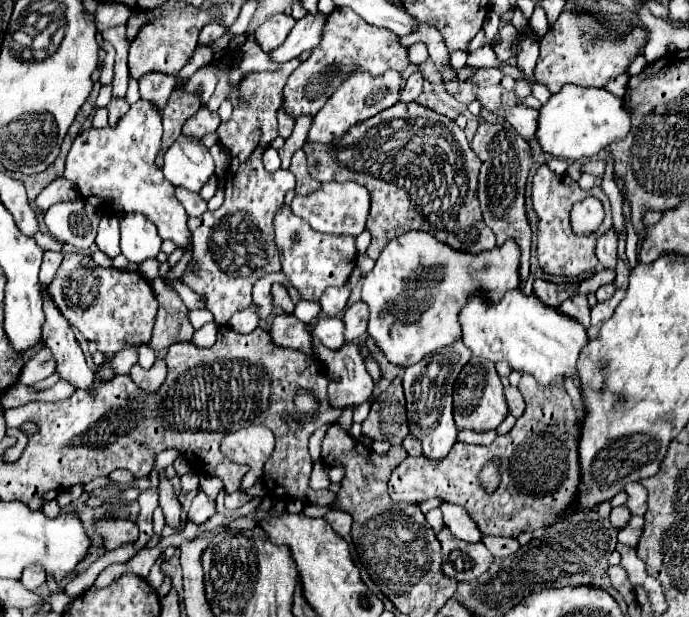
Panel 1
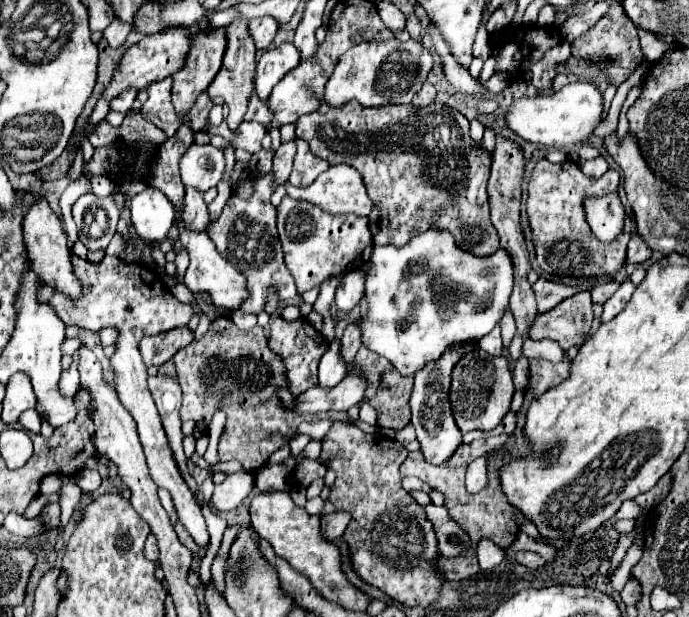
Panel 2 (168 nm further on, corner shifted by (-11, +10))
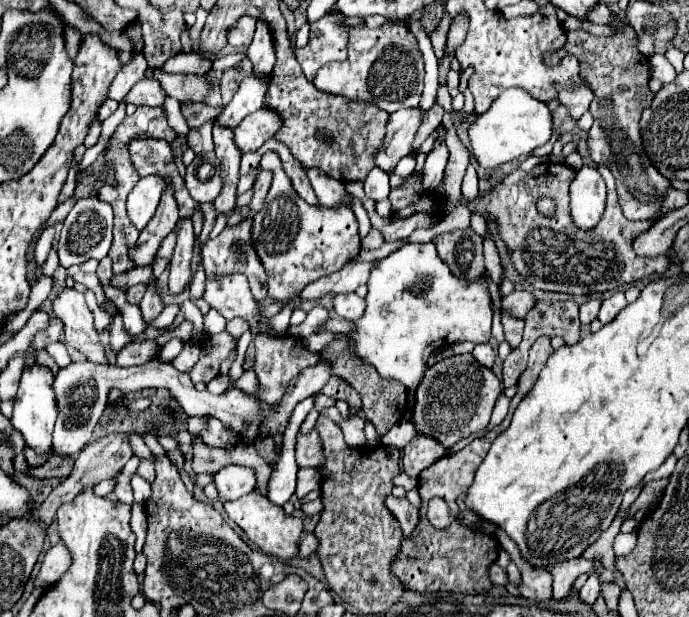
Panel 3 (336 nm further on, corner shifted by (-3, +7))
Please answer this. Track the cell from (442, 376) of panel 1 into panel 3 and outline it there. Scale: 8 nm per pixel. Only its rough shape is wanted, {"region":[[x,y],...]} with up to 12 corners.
{"region":[[420,433],[404,447],[404,473],[412,479],[446,449]]}

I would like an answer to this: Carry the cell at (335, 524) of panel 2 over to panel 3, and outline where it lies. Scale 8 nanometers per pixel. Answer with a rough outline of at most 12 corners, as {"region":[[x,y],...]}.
{"region":[[304,533],[298,541],[298,557],[306,559],[318,547],[314,533]]}

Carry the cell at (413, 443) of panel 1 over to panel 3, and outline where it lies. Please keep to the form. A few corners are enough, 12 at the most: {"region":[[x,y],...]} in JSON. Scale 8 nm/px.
{"region":[[402,421],[382,437],[384,445],[404,449],[414,439],[412,423]]}

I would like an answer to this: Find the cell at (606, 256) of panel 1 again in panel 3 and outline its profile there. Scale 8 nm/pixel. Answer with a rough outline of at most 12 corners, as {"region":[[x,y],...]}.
{"region":[[584,165],[570,185],[576,225],[592,229],[606,203],[606,185]]}

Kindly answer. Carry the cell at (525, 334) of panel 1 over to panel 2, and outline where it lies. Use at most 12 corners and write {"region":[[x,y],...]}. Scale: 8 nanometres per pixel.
{"region":[[500,324],[478,340],[478,346],[492,354],[502,354]]}

